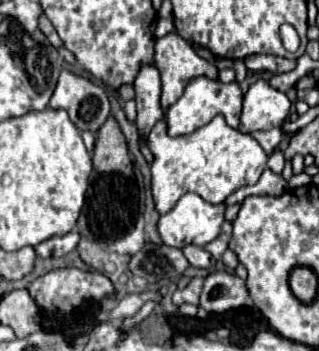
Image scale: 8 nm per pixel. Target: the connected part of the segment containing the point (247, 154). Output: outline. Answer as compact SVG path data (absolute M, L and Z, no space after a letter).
M215 116L207 126L179 138L171 138L161 120L151 130L147 146L155 156L151 164L151 188L159 214L167 214L187 192L197 192L203 200L221 204L237 188L255 184L267 168L267 152L259 142L249 134L231 128L223 116Z

